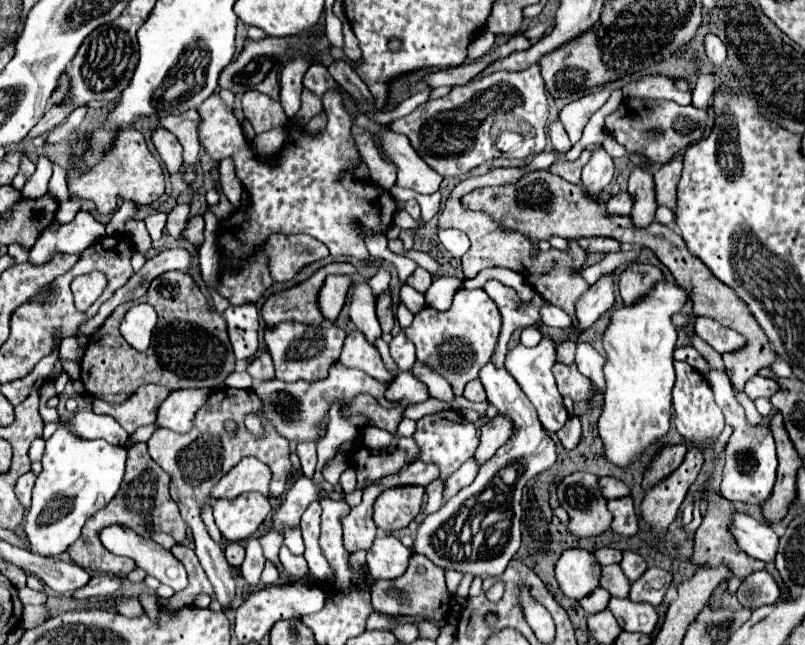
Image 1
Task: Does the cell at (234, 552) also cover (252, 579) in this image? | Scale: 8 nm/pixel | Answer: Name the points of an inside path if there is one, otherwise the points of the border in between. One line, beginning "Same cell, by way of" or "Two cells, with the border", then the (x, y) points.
Two cells, with the border (238, 570), (241, 568), (242, 562), (244, 561), (246, 555), (244, 543)

